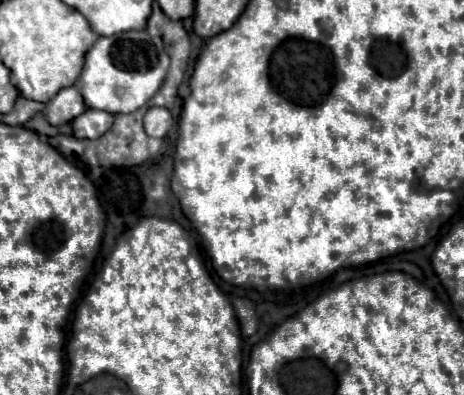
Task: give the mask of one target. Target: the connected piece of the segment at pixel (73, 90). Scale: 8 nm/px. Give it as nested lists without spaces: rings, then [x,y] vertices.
[[[68,86],[68,88],[62,88],[46,104],[46,118],[52,126],[62,126],[66,122],[72,122],[84,110],[86,110],[86,104],[84,104],[82,94],[78,92],[76,86]]]

